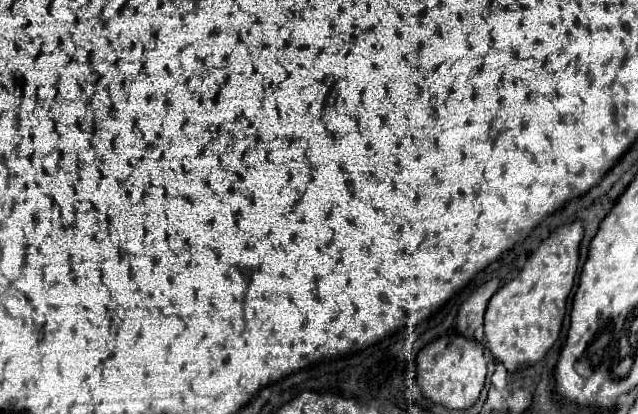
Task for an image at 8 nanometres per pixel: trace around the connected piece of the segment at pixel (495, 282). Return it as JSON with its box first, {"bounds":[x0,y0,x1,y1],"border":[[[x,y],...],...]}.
{"bounds":[457,277,499,337],"border":[[[493,277],[487,283],[483,283],[465,303],[461,303],[459,313],[457,313],[457,331],[461,335],[473,337],[475,329],[479,325],[483,325],[483,315],[485,315],[487,303],[497,289],[499,289],[499,277]]]}

